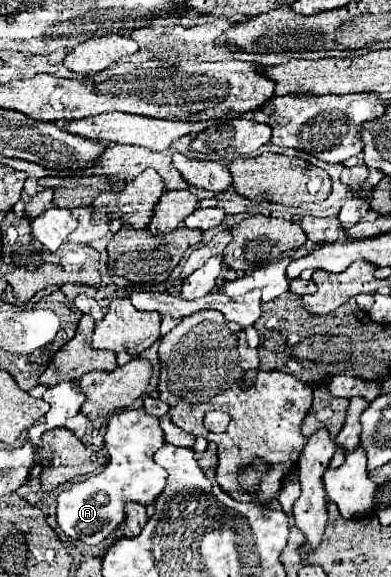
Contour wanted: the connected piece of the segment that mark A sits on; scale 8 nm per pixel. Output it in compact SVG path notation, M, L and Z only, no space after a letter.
M142 408L114 412L108 420L104 442L108 450L104 472L82 482L74 482L70 490L64 490L58 496L56 508L60 530L70 540L80 540L90 546L104 542L126 520L128 502L142 506L154 504L158 494L166 488L168 478L168 472L152 460L152 456L164 446L164 432L158 424L158 418L146 414Z

